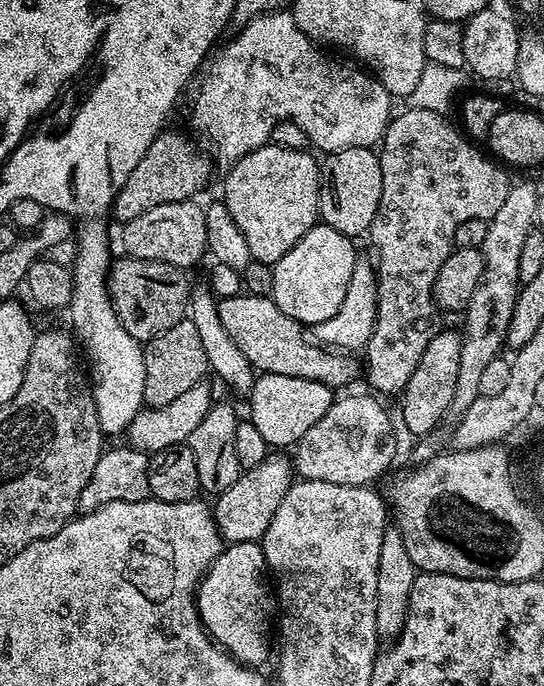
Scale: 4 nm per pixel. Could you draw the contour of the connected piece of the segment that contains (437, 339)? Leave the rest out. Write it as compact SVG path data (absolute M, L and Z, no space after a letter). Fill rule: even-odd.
M440 332L431 337L424 352L416 362L414 374L402 389L400 416L404 424L416 436L424 436L436 428L436 423L452 408L454 386L458 378L458 366L462 351L462 336L456 332ZM404 396L404 397L403 397Z

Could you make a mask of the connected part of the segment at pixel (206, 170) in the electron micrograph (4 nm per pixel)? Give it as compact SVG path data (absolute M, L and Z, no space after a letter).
M161 131L160 135L150 142L146 154L142 154L142 162L130 170L130 178L126 178L124 188L116 196L114 216L120 222L138 218L138 214L146 214L159 204L169 204L179 200L192 200L195 192L203 186L211 174L214 164L208 160L187 140L176 132Z

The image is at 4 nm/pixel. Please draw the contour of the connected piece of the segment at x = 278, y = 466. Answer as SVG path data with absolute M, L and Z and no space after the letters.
M270 454L262 462L258 462L258 466L241 471L234 486L215 497L214 515L221 537L233 544L241 544L247 540L259 541L270 526L278 506L282 506L282 498L286 498L286 494L292 489L293 483L294 464L284 454Z

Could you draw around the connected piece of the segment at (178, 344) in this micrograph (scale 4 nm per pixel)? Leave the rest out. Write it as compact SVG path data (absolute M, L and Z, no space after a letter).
M190 318L179 320L174 326L170 326L168 330L162 330L154 339L147 341L143 345L143 349L144 365L146 366L144 402L147 407L161 408L162 406L170 406L170 402L174 402L174 398L186 394L186 390L190 390L196 384L201 383L205 379L204 372L209 371L206 350L202 350L202 338L198 338L198 329Z

